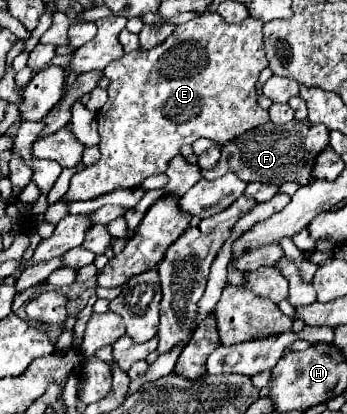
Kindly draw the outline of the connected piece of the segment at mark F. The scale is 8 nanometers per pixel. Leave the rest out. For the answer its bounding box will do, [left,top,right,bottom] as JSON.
[201,119,329,185]

